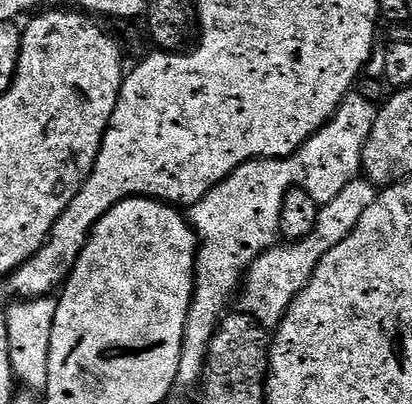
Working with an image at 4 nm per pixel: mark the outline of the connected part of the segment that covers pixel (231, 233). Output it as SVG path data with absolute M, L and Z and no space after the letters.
M358 93L347 95L327 124L290 157L251 159L190 208L189 223L195 228L198 243L195 292L187 314L181 349L180 384L200 382L207 342L219 326L221 316L228 310L227 298L236 292L241 278L255 258L274 246L280 238L279 218L285 193L291 187L300 187L321 205L333 201L333 197L337 197L337 193L341 193L341 189L345 189L345 185L360 174L365 141L373 127L376 110L376 104L371 104L365 96Z

